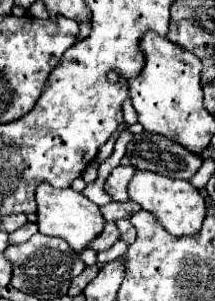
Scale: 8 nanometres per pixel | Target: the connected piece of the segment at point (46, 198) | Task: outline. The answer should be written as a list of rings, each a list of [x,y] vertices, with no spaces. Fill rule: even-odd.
[[[42,182],[36,188],[36,202],[38,202],[38,228],[46,236],[58,236],[66,240],[76,252],[84,250],[86,244],[98,236],[104,228],[104,218],[94,202],[90,202],[82,192],[76,192],[72,188],[58,190],[48,182]]]

